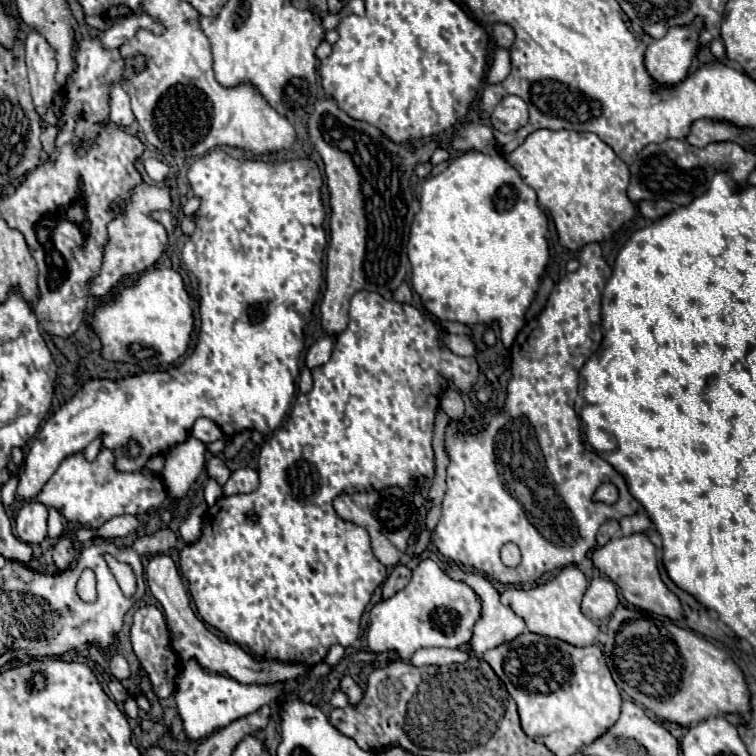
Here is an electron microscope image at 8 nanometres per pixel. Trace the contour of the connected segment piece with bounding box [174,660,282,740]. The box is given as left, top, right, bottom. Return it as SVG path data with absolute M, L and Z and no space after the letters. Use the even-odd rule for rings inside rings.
M188 660L182 666L174 696L178 702L178 712L180 712L180 718L184 722L186 736L190 740L202 740L208 734L212 734L214 730L224 728L226 724L238 720L242 716L258 712L260 706L274 704L280 690L282 690L280 684L270 684L270 686L250 684L250 686L246 686L246 684L236 682L230 676L214 674L214 672L200 668L200 664L196 664L196 660Z

